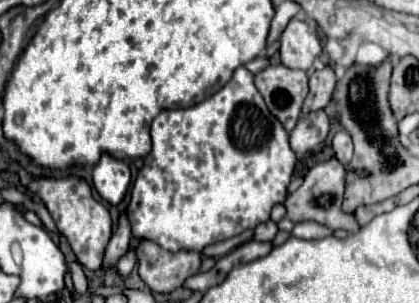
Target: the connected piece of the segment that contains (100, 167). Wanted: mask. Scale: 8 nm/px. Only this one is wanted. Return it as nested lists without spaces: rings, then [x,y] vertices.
[[[104,153],[94,165],[94,187],[112,205],[118,205],[130,185],[130,169],[124,161]]]

